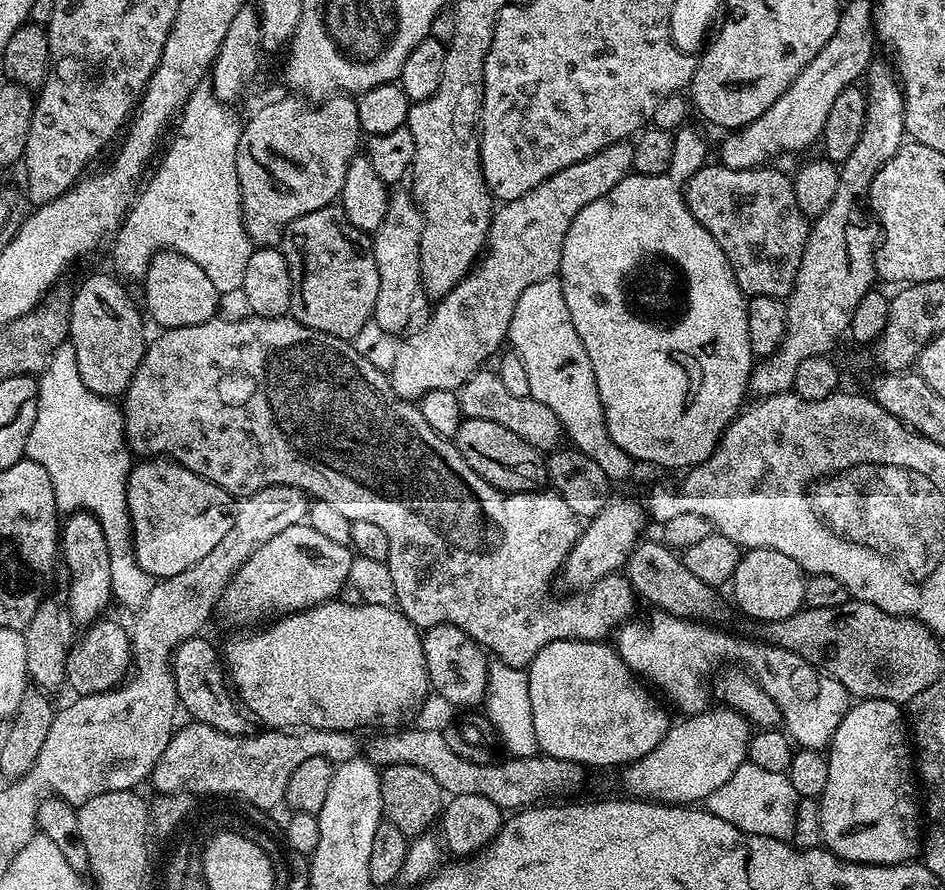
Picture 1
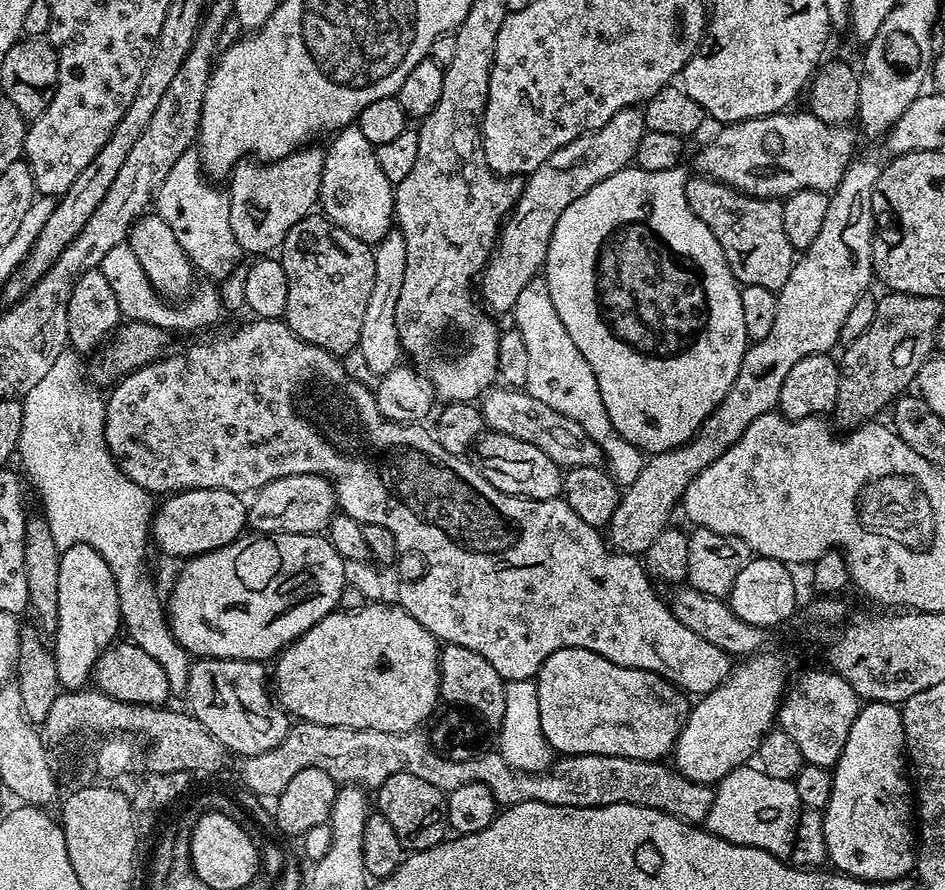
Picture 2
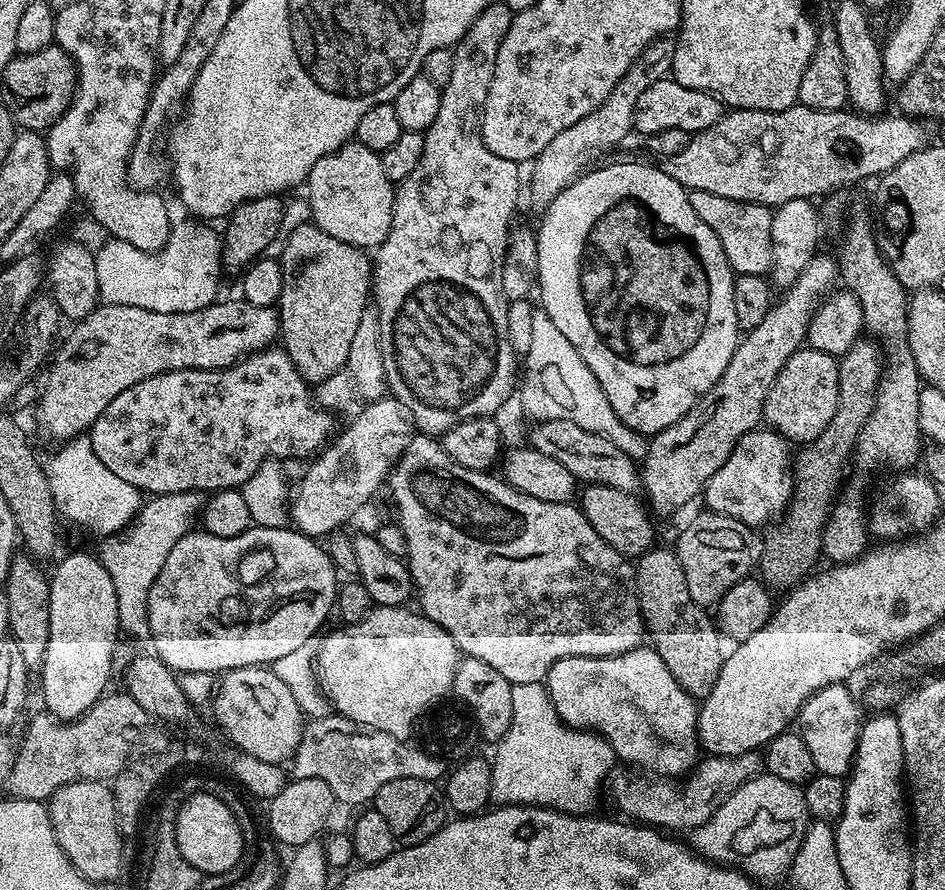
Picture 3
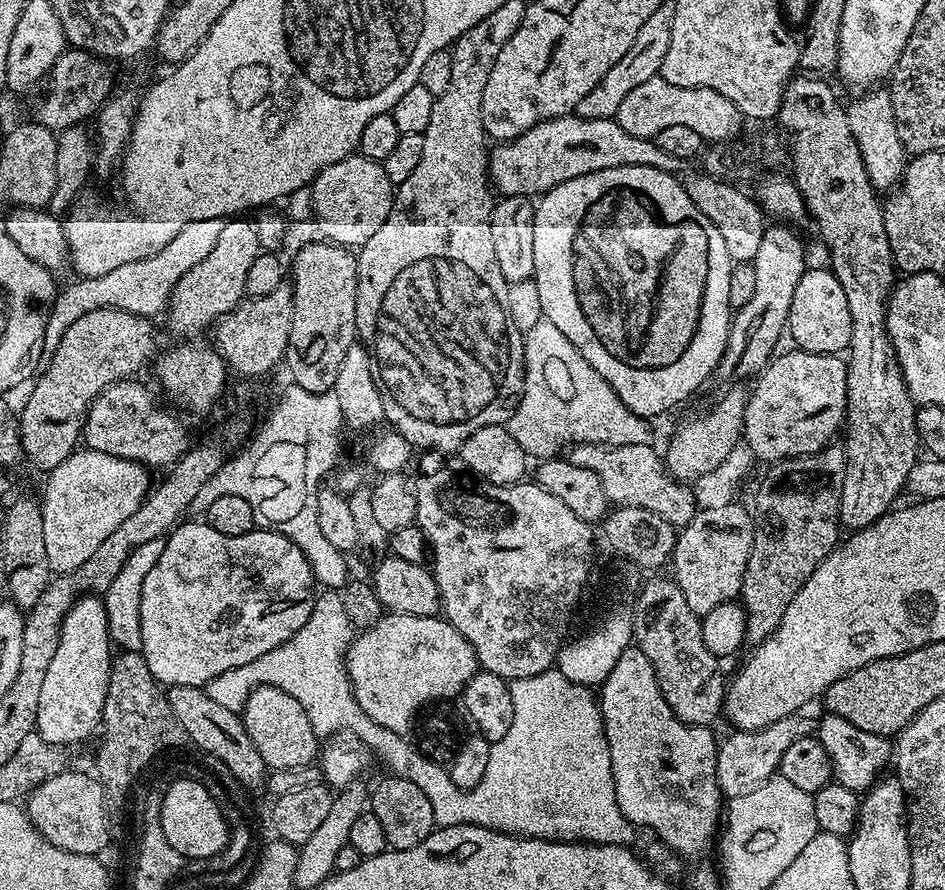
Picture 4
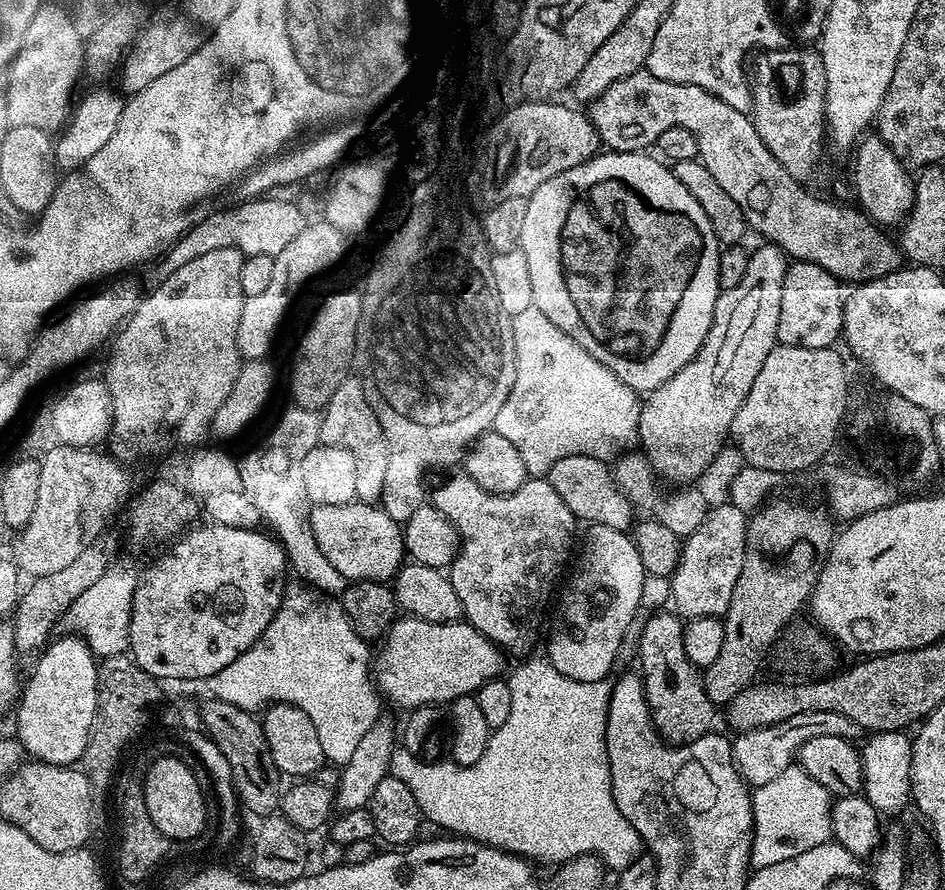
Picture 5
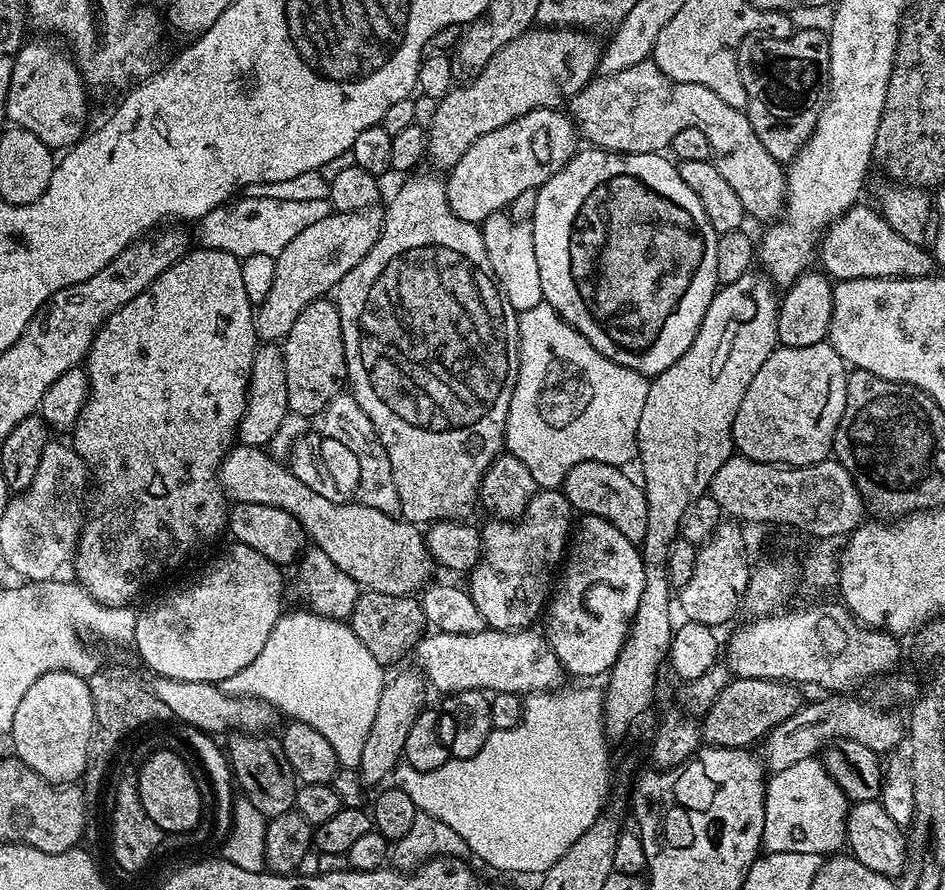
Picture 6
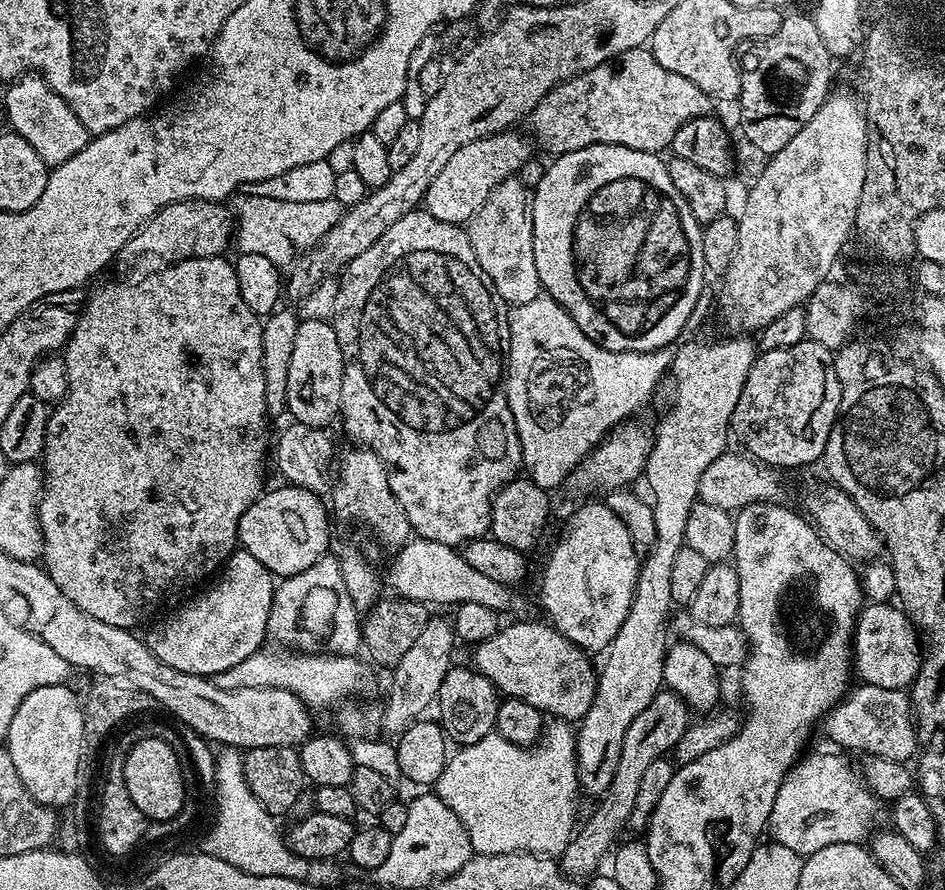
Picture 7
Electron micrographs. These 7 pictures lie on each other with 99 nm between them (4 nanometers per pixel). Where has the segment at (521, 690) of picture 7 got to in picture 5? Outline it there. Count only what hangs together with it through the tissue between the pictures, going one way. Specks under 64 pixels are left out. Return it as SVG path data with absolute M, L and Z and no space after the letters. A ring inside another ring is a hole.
M415 618L405 619L403 622L395 625L394 631L390 632L386 638L386 645L380 652L380 676L378 672L378 692L381 697L386 698L392 704L408 704L407 706L441 706L440 704L447 705L449 701L458 696L473 695L481 686L484 685L486 680L497 679L501 675L500 672L500 656L502 657L501 649L495 647L491 640L484 639L481 632L475 632L472 625L467 622L457 622L454 624L425 624Z

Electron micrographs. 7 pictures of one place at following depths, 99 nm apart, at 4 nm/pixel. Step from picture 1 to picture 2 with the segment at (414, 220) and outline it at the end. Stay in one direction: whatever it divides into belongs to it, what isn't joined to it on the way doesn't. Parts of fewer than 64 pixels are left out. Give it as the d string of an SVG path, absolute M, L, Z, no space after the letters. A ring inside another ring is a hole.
M393 230L374 248L374 290L370 290L370 302L366 302L366 315L362 318L362 334L358 356L376 378L385 376L401 363L400 327L396 321L398 298L402 294L402 280L406 278L406 238L399 230Z

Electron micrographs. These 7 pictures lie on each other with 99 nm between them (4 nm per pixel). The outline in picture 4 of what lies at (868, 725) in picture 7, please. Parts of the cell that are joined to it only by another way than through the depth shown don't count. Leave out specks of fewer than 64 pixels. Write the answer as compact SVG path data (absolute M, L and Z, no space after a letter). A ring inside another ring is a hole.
M804 714L787 716L762 730L750 730L742 732L733 731L733 736L728 736L719 741L716 750L716 781L720 787L721 793L728 800L738 798L744 792L751 792L759 784L765 784L777 775L782 754L798 738L809 735L813 731L814 724L804 717Z

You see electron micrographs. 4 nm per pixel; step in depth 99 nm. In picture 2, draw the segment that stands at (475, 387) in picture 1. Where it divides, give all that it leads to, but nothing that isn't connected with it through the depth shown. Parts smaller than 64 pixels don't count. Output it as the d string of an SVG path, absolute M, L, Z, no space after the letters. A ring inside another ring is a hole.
M496 386L484 393L478 404L484 423L491 431L505 432L514 438L522 438L522 442L530 442L530 446L538 446L546 458L550 458L561 469L574 467L601 467L602 457L598 442L574 422L574 418L566 418L566 414L558 414L558 410L546 406L546 402L538 402L527 390L513 390L507 386Z

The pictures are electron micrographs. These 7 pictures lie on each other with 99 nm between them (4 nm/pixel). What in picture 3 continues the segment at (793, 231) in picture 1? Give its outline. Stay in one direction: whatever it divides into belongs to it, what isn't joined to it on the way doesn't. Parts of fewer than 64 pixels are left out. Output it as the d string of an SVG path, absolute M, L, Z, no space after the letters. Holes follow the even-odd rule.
M706 190L689 192L690 206L694 206L694 214L714 230L718 242L728 259L733 273L745 276L767 277L772 270L772 243L770 242L770 226L773 209L766 204L738 202L734 198L721 198L719 194L709 194Z

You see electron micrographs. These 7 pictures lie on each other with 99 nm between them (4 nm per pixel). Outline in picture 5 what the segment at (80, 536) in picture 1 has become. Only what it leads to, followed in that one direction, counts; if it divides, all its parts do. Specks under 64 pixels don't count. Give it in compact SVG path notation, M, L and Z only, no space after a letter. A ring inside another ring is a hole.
M79 637L68 638L64 642L56 640L49 643L40 658L30 684L25 685L24 695L26 696L23 695L20 700L22 708L16 718L17 733L15 735L25 753L33 761L53 766L72 766L83 757L92 727L96 724L96 709L100 702L98 660Z

